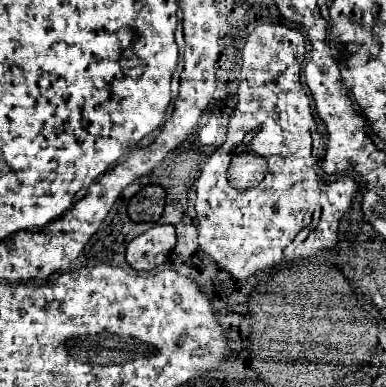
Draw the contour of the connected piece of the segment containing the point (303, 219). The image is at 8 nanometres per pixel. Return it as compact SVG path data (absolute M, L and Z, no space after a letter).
M261 22L249 36L247 42L243 46L241 52L241 60L243 60L243 68L241 68L241 78L239 78L239 88L237 88L237 108L229 120L227 126L227 140L215 148L215 152L209 156L209 160L205 162L197 182L195 182L195 190L197 190L197 198L195 198L195 212L197 212L197 222L199 222L199 248L209 254L221 268L225 268L235 280L247 280L249 276L263 272L263 270L271 270L271 268L279 268L285 260L297 260L297 258L309 258L321 252L331 252L337 250L337 228L339 222L343 218L343 214L347 214L351 210L351 204L359 192L359 184L357 174L350 172L351 176L343 174L337 180L323 180L321 174L317 174L315 170L316 159L312 156L312 130L315 126L315 118L311 112L311 104L309 98L305 94L305 88L301 86L299 80L299 72L301 72L301 64L305 58L305 36L299 28L289 28L285 24L273 24L273 22Z

